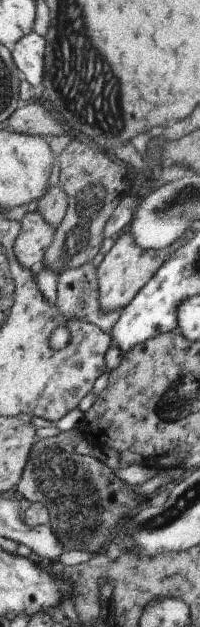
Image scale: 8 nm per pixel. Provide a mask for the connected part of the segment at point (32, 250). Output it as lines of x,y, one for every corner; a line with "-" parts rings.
38,210
26,214
22,224
24,226
16,242
16,256
22,266
36,270
44,262
50,246
56,242
58,228
50,224
48,218

